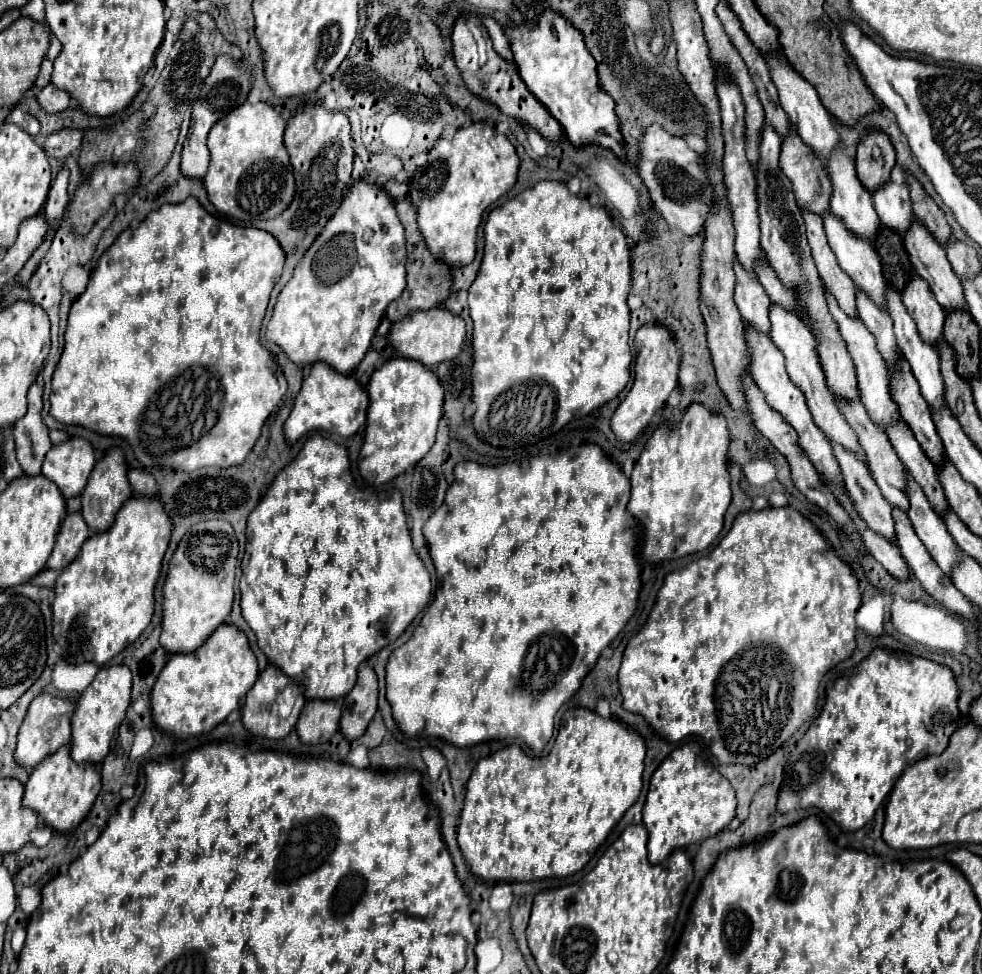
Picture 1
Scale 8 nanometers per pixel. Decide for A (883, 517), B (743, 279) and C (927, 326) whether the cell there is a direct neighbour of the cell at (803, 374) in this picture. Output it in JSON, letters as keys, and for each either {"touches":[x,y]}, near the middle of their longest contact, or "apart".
{"A":{"touches":[850,452]},"B":{"touches":[769,320]},"C":"apart"}

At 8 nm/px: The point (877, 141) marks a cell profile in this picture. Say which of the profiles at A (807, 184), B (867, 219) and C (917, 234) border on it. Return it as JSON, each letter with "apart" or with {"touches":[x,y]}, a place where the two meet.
{"A":"apart","B":{"touches":[860,180]},"C":"apart"}

